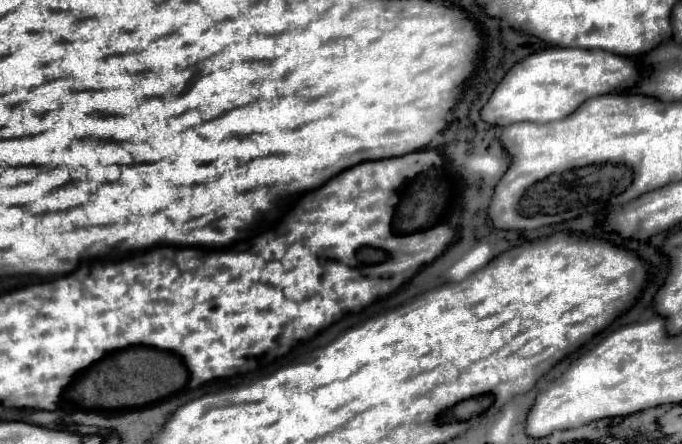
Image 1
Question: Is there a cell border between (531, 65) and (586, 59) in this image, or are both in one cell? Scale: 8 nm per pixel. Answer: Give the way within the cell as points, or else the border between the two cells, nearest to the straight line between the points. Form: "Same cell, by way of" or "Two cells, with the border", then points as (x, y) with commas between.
Same cell, by way of (560, 56)

